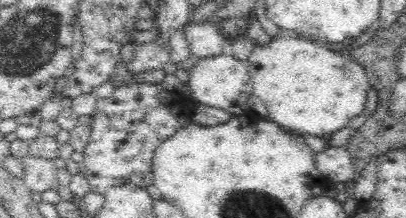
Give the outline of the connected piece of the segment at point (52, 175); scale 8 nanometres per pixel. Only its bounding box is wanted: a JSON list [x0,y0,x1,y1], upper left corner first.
[21,154,61,194]

